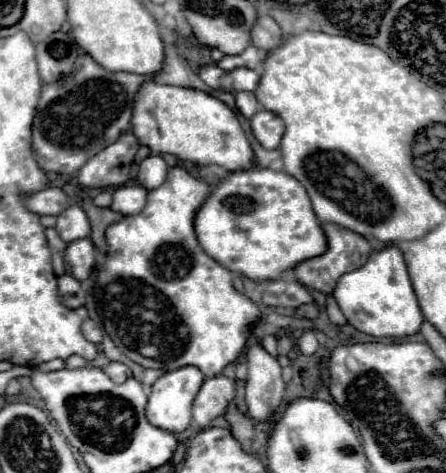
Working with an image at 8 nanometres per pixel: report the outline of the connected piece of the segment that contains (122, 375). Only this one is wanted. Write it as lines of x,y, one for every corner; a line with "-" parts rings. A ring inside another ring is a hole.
110,363
106,369
104,369
104,373
114,381
114,383
122,383
122,381
126,381
130,375
132,375
132,371
124,365
124,363

